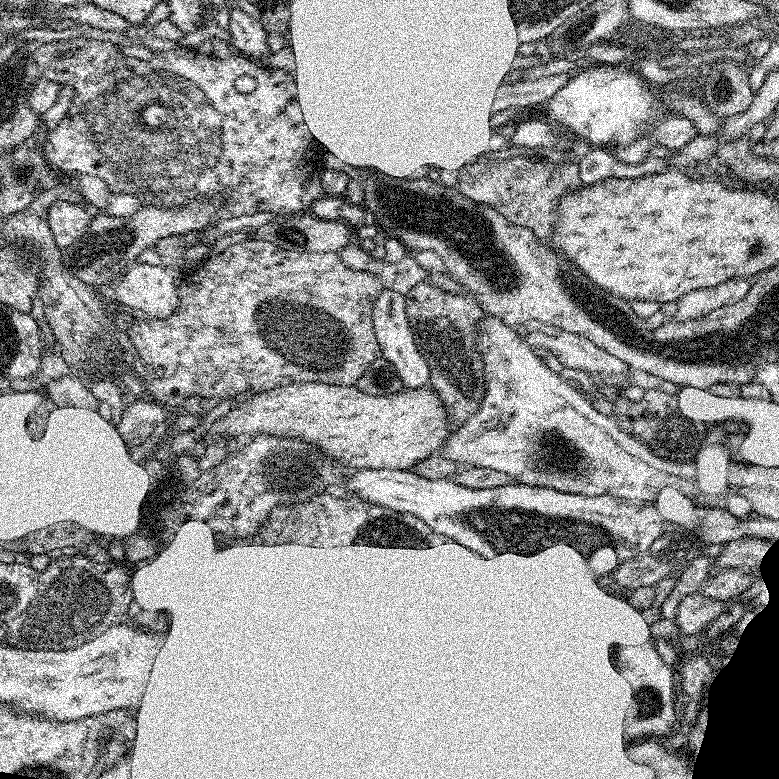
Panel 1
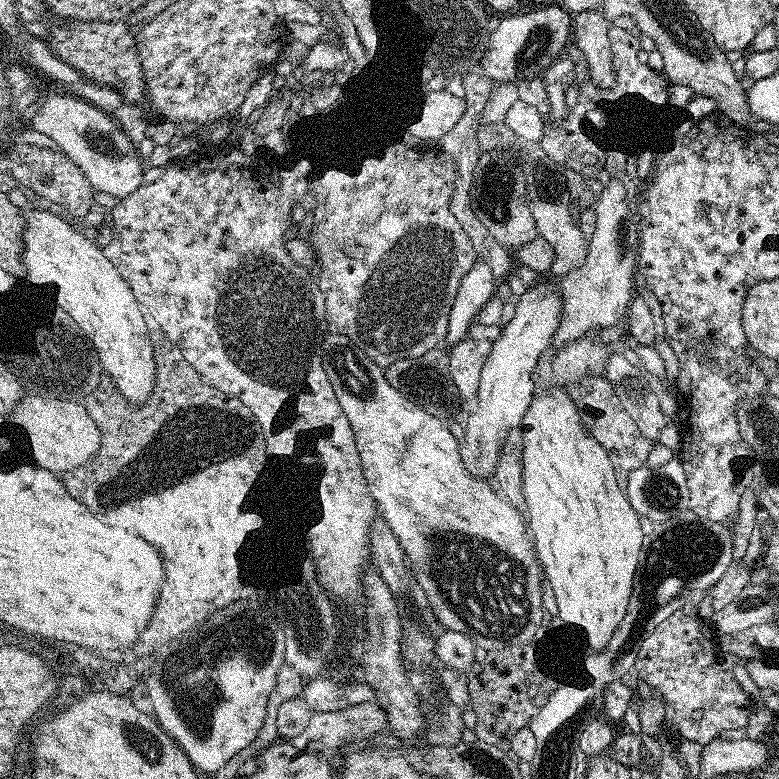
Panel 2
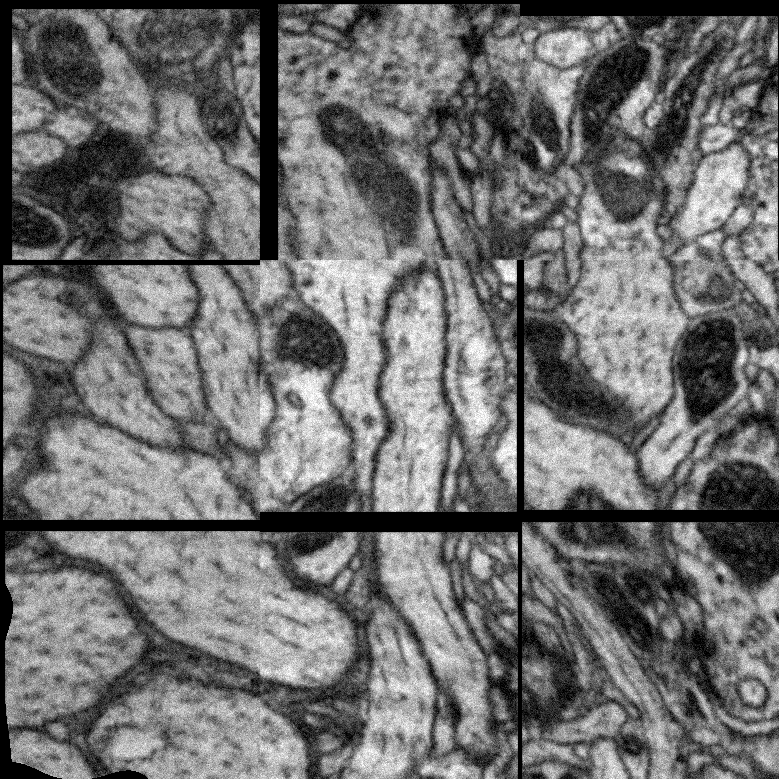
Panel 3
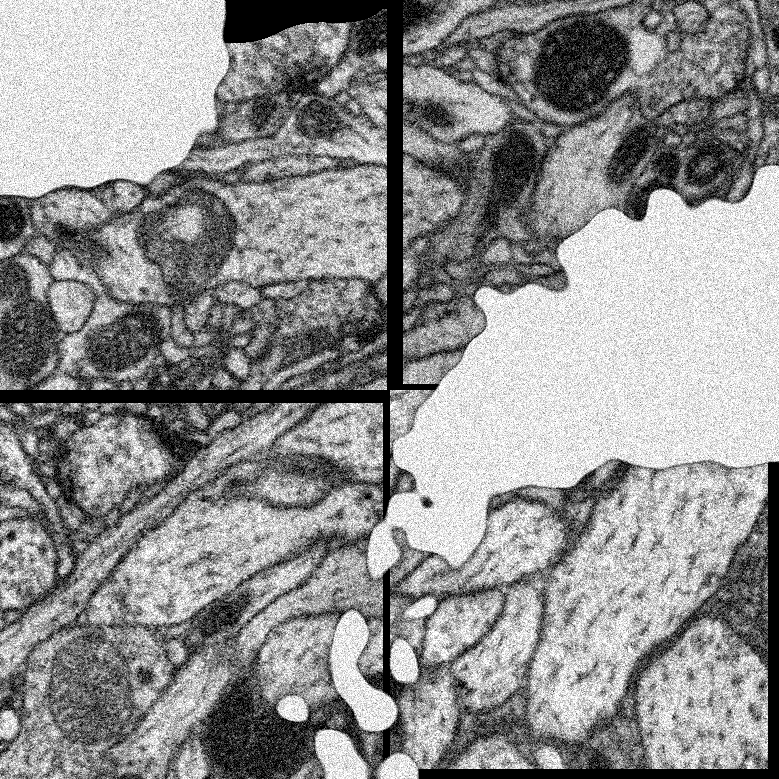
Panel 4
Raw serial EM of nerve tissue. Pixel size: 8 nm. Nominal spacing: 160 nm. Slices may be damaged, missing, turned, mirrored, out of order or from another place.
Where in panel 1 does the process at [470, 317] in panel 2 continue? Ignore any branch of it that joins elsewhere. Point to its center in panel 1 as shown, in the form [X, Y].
[392, 324]

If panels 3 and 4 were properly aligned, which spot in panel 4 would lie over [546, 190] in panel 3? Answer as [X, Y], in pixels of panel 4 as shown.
[220, 317]

